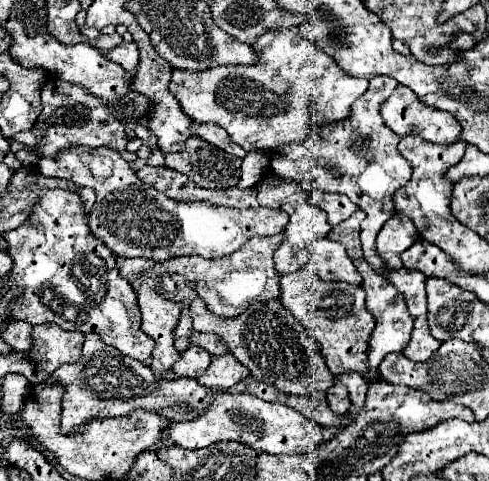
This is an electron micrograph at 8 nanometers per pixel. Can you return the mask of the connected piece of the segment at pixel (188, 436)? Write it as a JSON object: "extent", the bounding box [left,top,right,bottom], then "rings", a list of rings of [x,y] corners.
{"extent":[166,393,324,455],"rings":[[[220,393],[218,399],[214,399],[212,409],[188,423],[176,423],[172,421],[166,429],[166,435],[184,449],[202,449],[216,441],[240,441],[252,449],[270,453],[270,455],[296,455],[296,453],[308,453],[314,449],[320,449],[324,443],[322,429],[306,419],[302,413],[290,409],[282,403],[268,403],[258,397],[250,397],[246,393],[232,395],[232,393]]]}

